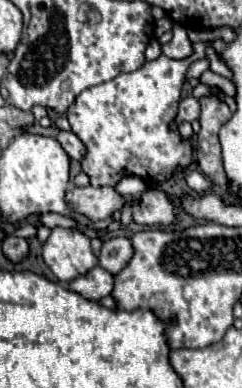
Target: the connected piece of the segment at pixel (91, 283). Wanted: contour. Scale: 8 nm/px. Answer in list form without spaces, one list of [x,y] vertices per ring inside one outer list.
[[[95,266],[85,276],[75,278],[69,288],[73,292],[85,296],[87,300],[101,300],[103,296],[109,296],[113,290],[113,274],[105,272],[101,266]]]

